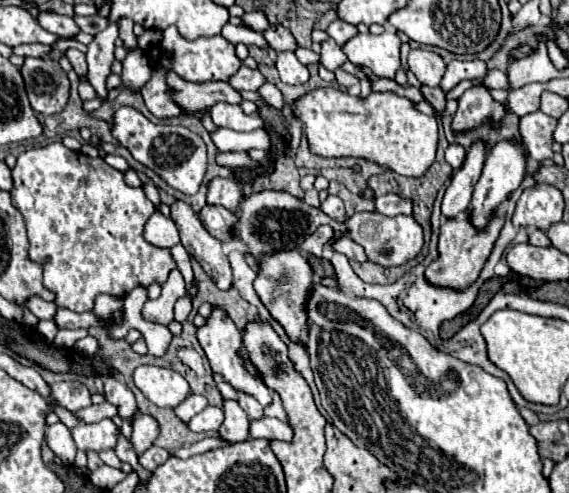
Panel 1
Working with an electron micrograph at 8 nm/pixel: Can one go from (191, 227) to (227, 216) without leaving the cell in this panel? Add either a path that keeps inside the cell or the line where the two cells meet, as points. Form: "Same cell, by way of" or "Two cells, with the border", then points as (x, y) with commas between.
Two cells, with the border (198, 214), (206, 231), (222, 242)

